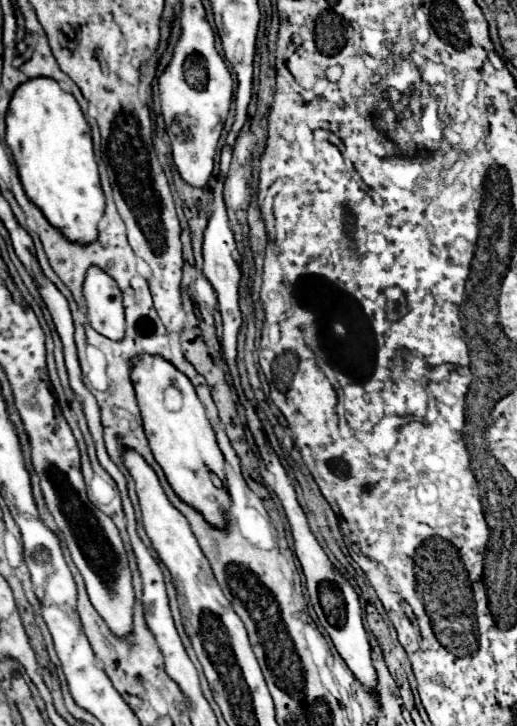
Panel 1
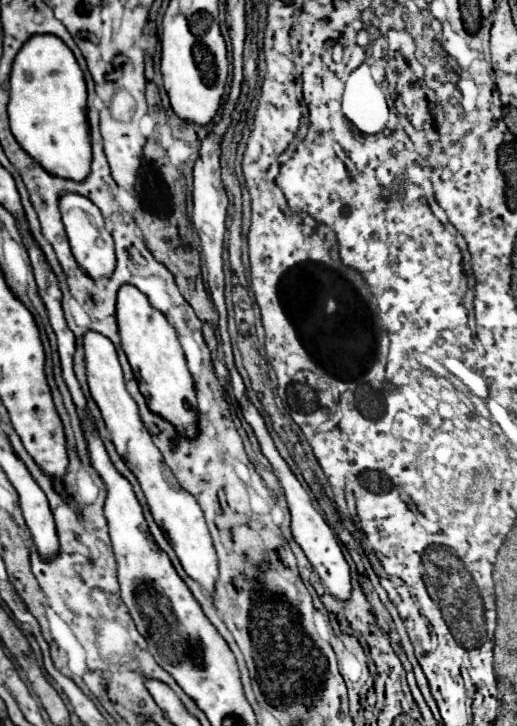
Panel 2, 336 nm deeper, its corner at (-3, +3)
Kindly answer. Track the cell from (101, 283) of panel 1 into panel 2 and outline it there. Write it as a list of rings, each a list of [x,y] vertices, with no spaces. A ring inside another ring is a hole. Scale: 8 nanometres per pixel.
[[[64,193],[64,195],[60,195],[58,207],[60,207],[62,223],[66,227],[66,233],[68,233],[68,239],[70,239],[70,247],[72,247],[72,253],[74,253],[78,265],[92,279],[110,277],[112,269],[116,267],[114,241],[112,241],[112,235],[104,229],[104,217],[102,217],[100,209],[88,197],[84,197],[80,193]]]

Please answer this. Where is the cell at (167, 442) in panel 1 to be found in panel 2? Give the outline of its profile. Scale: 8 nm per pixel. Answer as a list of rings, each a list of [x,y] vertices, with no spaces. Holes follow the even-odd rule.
[[[128,283],[118,289],[116,319],[118,319],[122,349],[132,365],[134,377],[140,385],[140,391],[144,393],[148,401],[148,407],[154,413],[160,413],[164,419],[172,421],[178,435],[194,437],[198,433],[194,381],[186,367],[184,351],[180,347],[174,327],[168,323],[168,319],[158,309],[150,305],[148,297],[138,287],[128,285]],[[184,403],[190,403],[190,407],[186,407]]]

